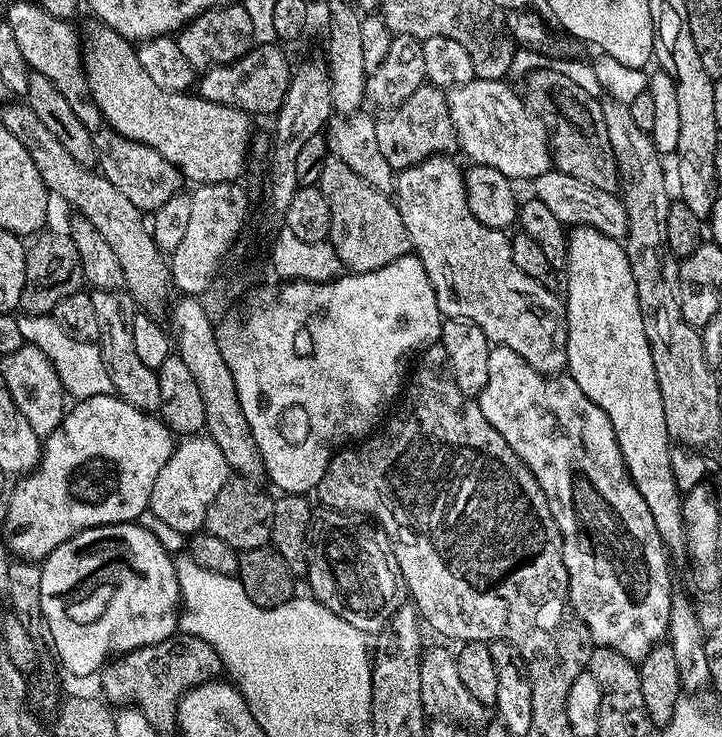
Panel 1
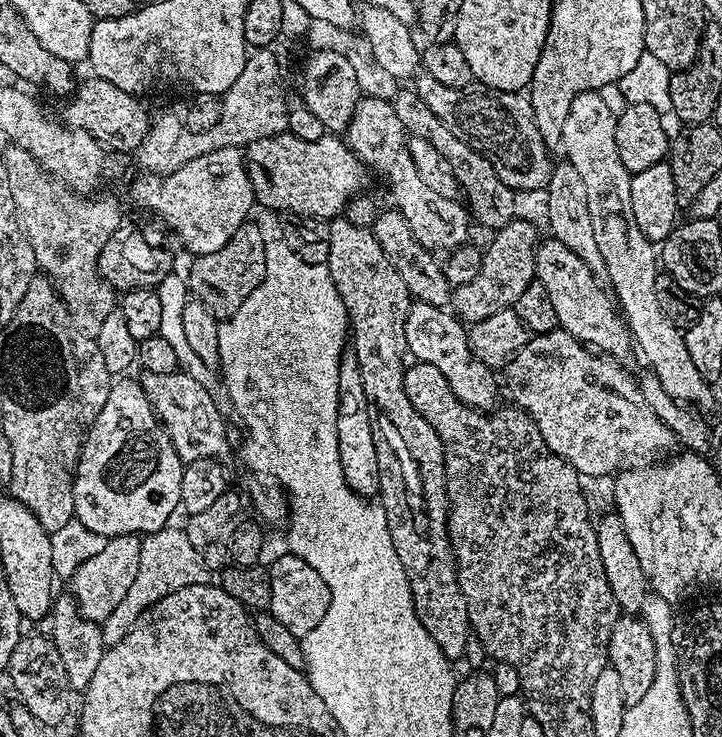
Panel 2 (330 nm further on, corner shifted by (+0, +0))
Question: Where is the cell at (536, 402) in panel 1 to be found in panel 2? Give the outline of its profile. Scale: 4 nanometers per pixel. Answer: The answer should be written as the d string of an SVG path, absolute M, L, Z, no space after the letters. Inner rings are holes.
M413 303L405 318L405 340L407 351L416 356L421 364L438 366L446 382L450 382L450 390L464 404L472 408L488 410L496 400L496 380L493 369L488 368L472 352L468 342L465 325L451 311L435 308L429 304Z

